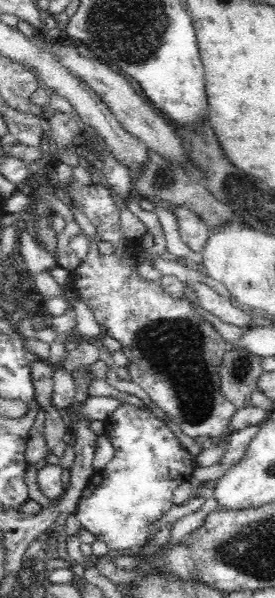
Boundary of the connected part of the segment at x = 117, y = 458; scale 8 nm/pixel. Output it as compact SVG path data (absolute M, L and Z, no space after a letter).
M123 403L104 423L105 435L116 449L115 455L102 470L91 476L75 514L82 528L90 531L95 539L106 543L111 552L124 553L131 550L131 547L139 547L147 539L149 525L171 509L174 504L173 491L183 481L190 480L196 465L194 457L181 446L166 423L160 421L151 410Z

